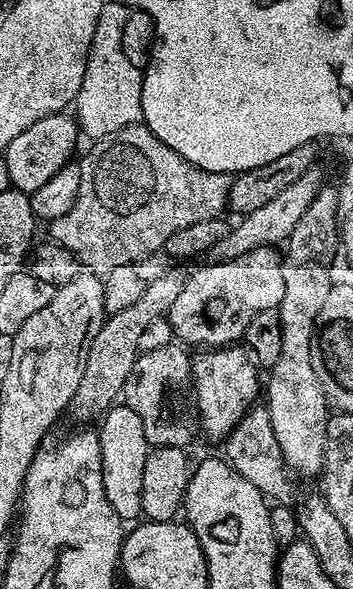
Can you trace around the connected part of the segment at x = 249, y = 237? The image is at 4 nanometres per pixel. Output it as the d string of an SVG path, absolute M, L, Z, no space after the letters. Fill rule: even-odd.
M315 167L304 171L304 175L296 179L296 183L288 183L288 187L284 187L284 191L280 191L280 195L273 197L269 203L264 203L264 207L245 214L239 220L242 221L239 225L231 224L227 228L224 239L210 248L209 260L211 262L231 261L260 245L281 246L292 235L296 223L300 223L304 211L312 207L312 199L316 199L316 195L324 187L320 169Z

